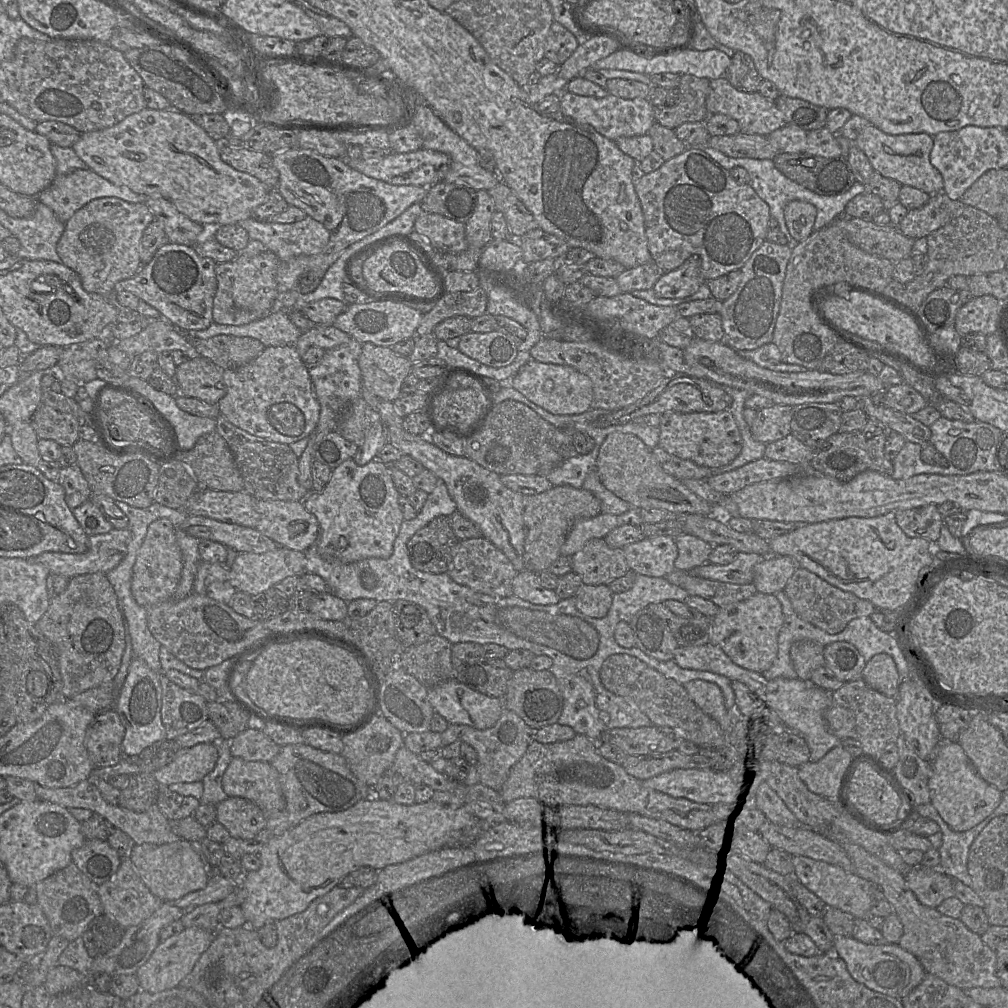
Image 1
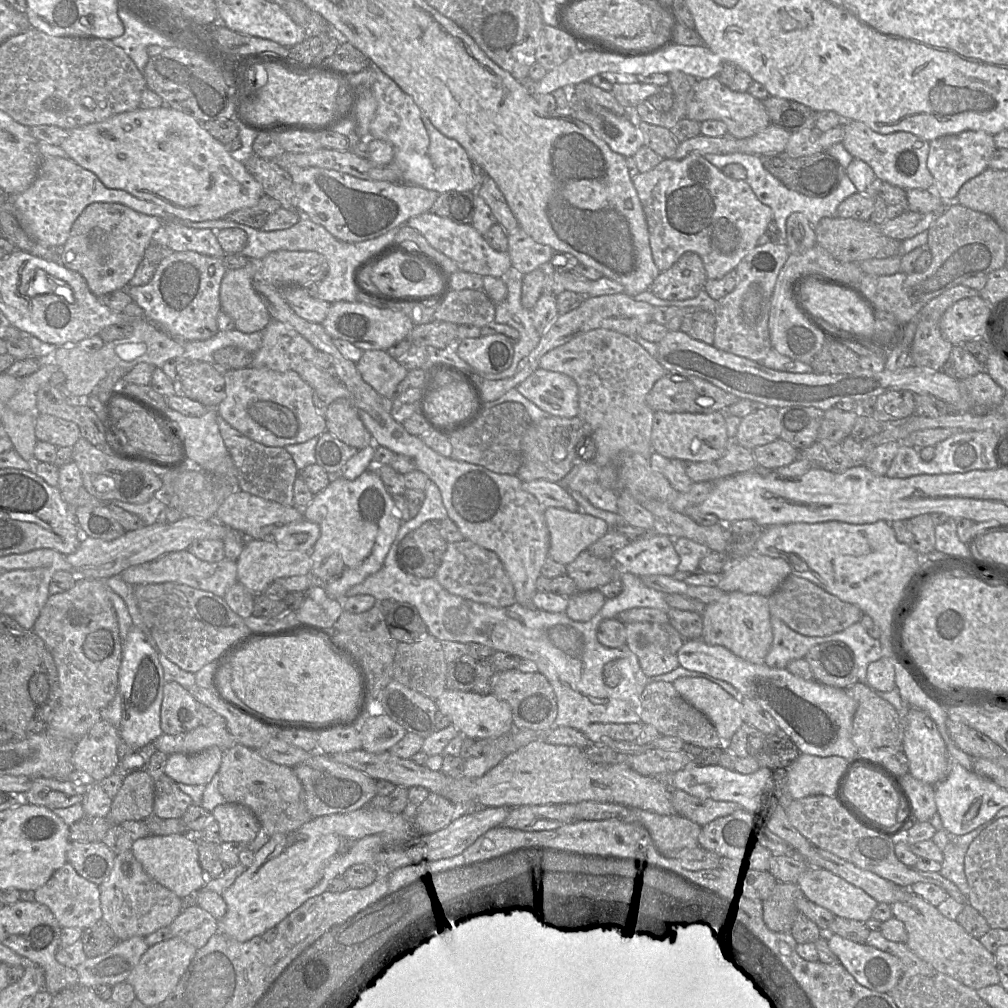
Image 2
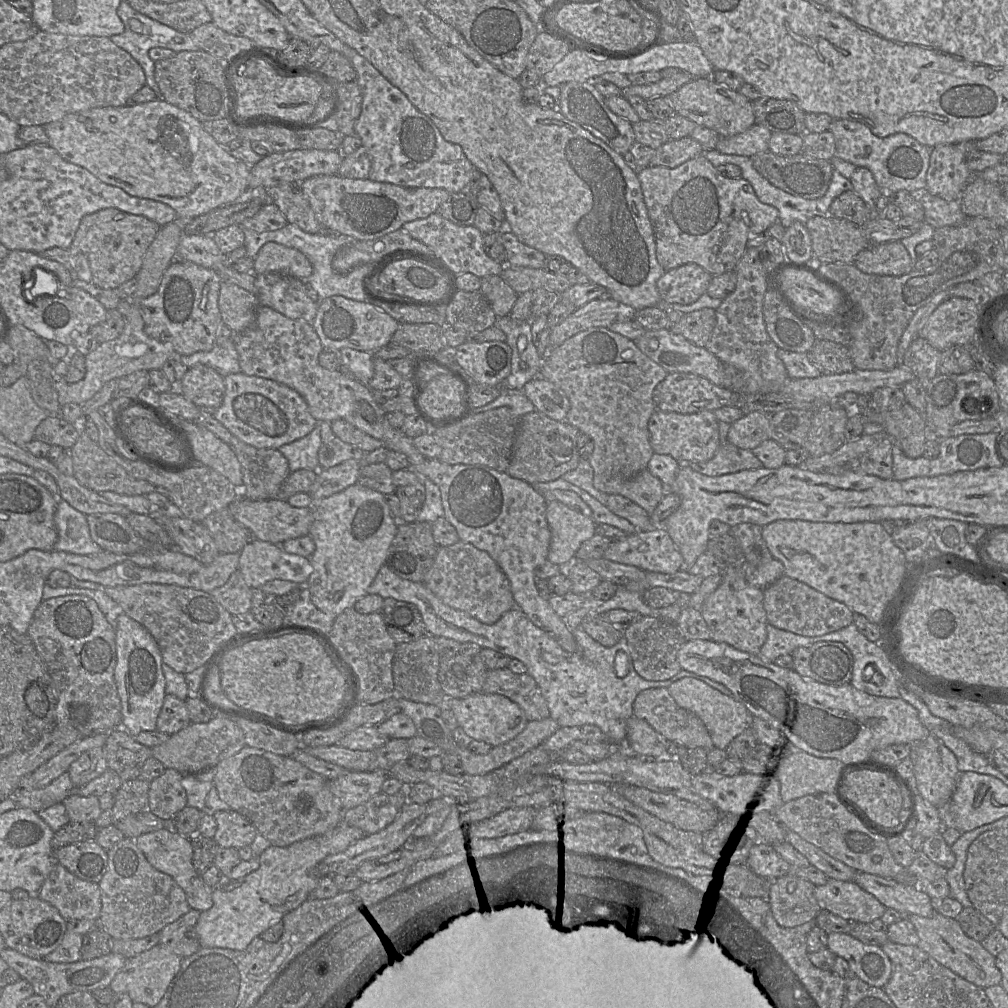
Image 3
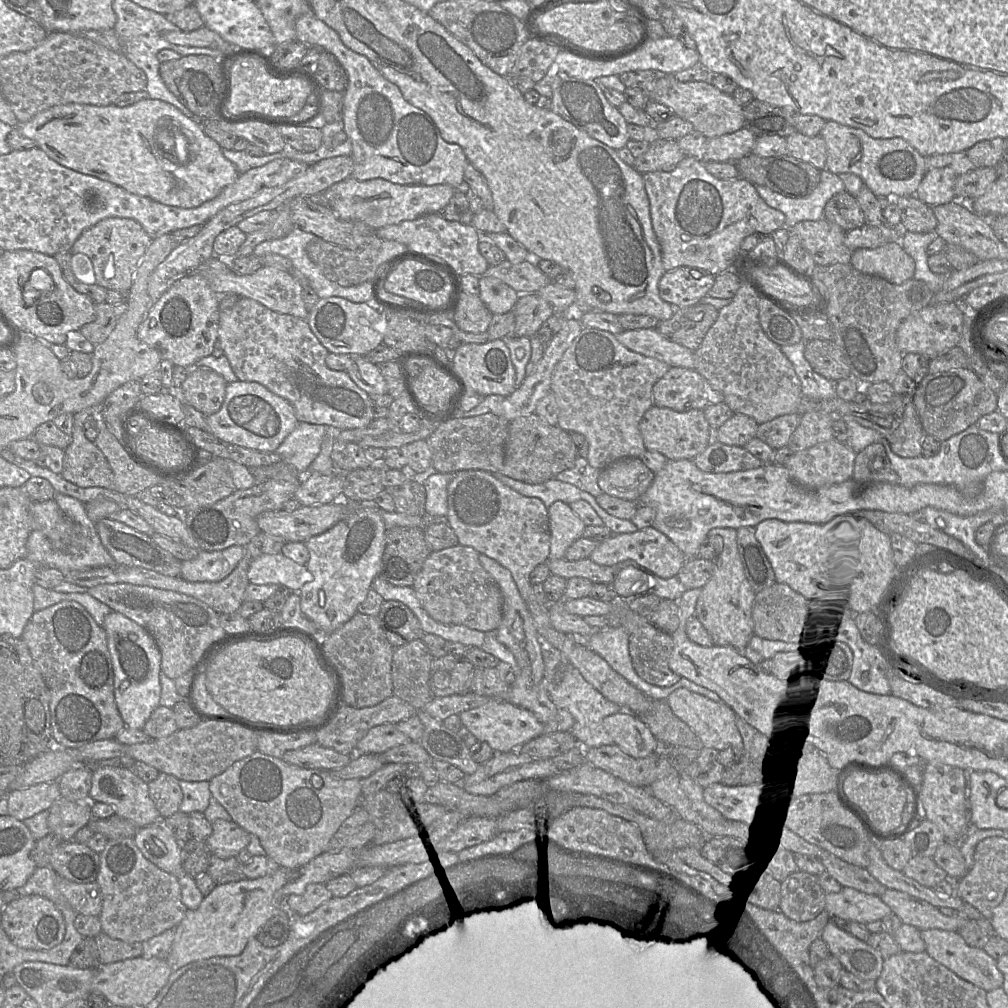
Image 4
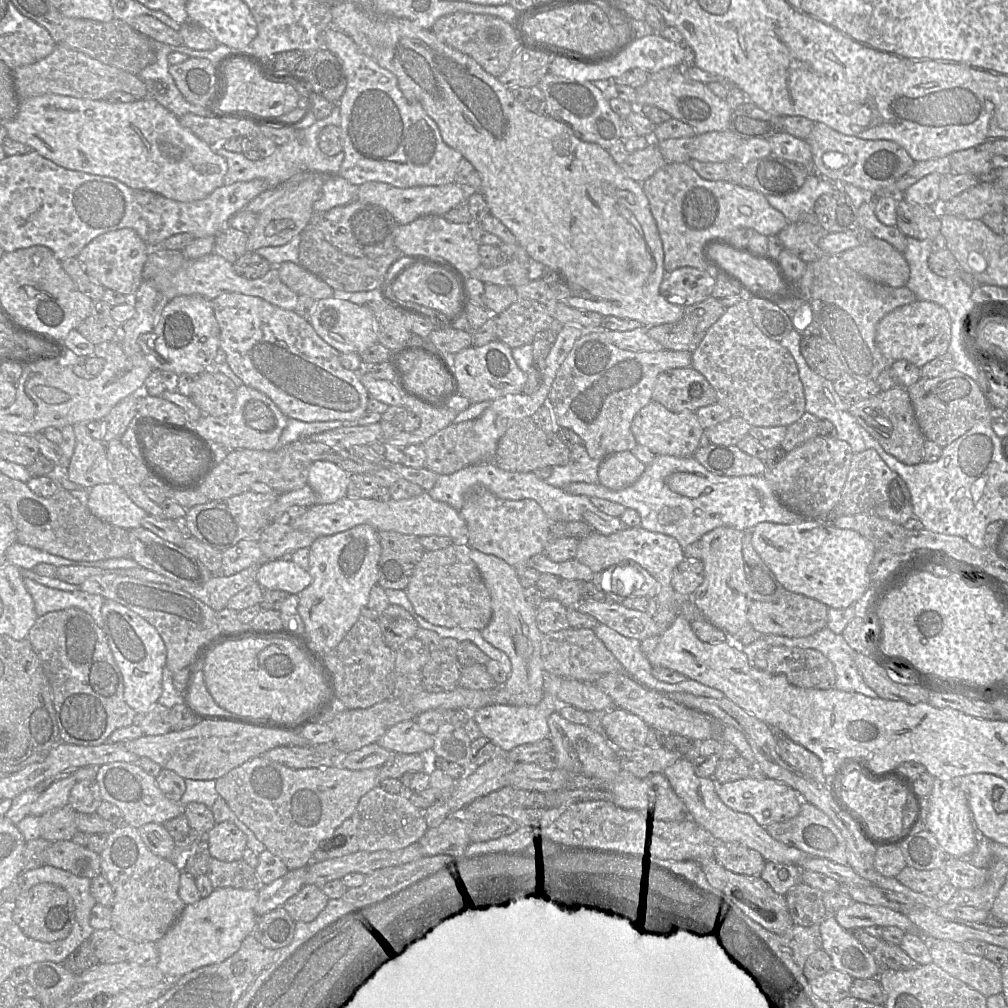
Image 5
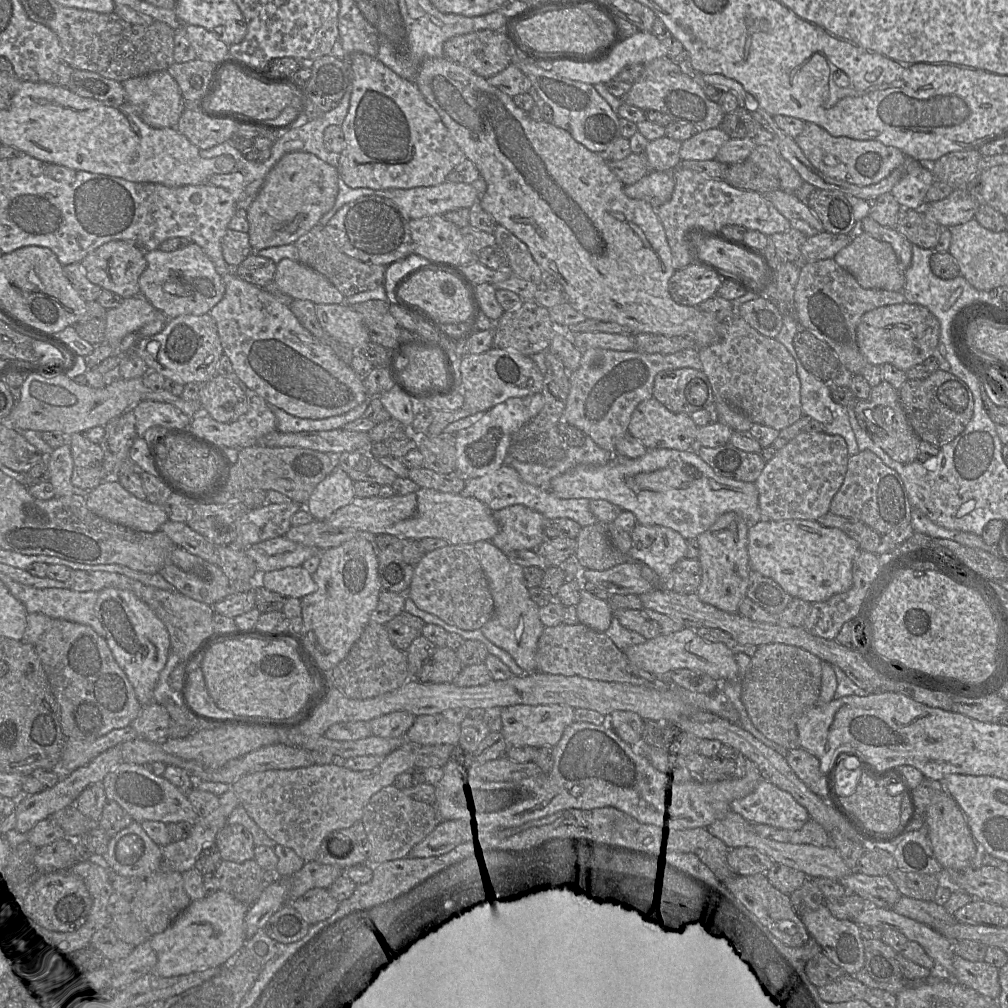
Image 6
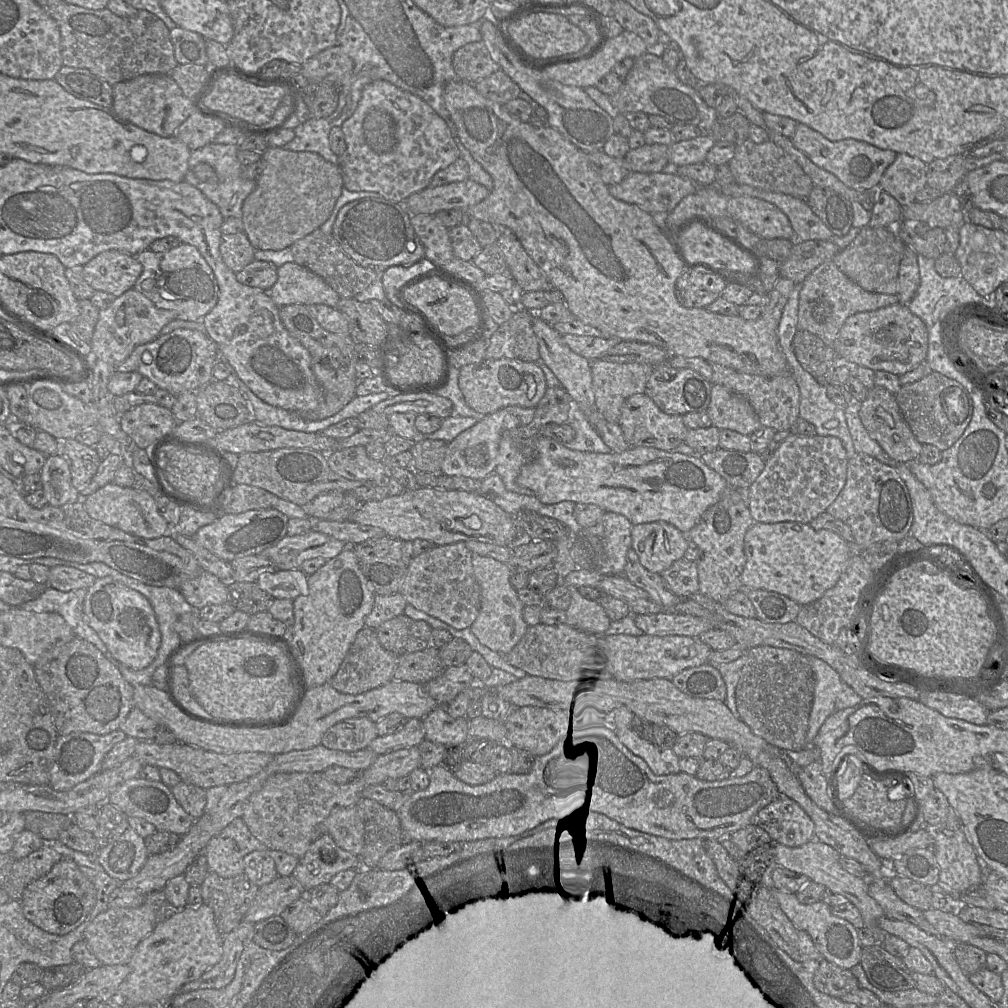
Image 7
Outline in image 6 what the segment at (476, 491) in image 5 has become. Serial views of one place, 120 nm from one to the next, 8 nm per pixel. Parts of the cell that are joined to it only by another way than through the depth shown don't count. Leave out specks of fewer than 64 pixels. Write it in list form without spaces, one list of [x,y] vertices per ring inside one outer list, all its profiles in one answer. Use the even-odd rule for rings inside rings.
[[[522,505],[508,506],[492,511],[498,532],[491,543],[503,553],[533,550],[544,540],[545,518]]]

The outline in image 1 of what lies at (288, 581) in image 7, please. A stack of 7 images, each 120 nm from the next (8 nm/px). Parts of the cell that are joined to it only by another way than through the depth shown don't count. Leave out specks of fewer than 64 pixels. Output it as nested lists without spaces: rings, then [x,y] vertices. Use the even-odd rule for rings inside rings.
[[[285,547],[262,554],[239,553],[230,568],[230,578],[237,591],[256,596],[286,577],[307,573],[305,566],[304,552]]]

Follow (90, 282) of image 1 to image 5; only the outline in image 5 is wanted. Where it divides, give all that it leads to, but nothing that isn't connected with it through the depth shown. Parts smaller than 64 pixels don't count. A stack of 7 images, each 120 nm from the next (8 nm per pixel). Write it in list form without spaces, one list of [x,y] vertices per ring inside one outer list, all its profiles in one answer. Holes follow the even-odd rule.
[[[122,228],[101,234],[78,254],[85,273],[105,289],[114,290],[132,298],[143,281],[143,268],[151,248],[131,228]]]

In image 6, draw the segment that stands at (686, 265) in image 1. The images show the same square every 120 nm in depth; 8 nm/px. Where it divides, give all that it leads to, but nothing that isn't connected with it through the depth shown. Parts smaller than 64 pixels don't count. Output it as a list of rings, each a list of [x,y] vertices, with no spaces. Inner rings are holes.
[[[690,263],[674,272],[668,281],[668,291],[677,304],[697,307],[715,296],[721,283],[714,272]]]

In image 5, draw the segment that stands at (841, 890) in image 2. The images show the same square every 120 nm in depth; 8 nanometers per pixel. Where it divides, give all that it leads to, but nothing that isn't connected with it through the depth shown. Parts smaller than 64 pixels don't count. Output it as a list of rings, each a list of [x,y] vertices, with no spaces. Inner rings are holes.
[[[852,902],[833,914],[837,922],[846,930],[866,926],[896,926],[905,933],[920,934],[909,918],[901,912],[887,907]]]

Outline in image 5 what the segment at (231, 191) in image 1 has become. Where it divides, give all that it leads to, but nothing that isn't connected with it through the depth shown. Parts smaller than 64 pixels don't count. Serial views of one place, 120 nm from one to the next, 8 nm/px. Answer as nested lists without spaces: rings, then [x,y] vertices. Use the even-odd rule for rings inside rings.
[[[59,94],[20,100],[16,116],[3,121],[7,136],[27,144],[60,167],[114,178],[125,185],[179,201],[201,200],[224,186],[228,164],[153,99],[114,103]]]

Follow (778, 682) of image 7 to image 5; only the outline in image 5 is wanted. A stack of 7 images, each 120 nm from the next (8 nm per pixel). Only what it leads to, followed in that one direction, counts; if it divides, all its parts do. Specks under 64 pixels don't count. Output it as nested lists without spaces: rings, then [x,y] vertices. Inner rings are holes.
[[[770,646],[765,671],[782,674],[790,684],[806,689],[830,689],[836,682],[832,662],[812,648]]]

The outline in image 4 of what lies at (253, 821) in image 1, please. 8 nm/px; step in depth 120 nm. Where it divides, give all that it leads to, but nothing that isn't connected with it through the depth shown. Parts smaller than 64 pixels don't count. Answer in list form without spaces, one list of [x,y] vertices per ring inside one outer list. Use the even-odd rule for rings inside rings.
[[[217,819],[212,823],[212,833],[206,844],[213,856],[221,859],[237,857],[250,842],[250,833],[234,821]]]

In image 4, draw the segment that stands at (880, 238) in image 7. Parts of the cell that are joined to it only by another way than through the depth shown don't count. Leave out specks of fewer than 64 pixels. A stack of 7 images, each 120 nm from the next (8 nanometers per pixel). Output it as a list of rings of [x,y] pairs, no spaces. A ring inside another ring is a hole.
[[[890,241],[875,248],[858,248],[852,251],[850,264],[862,273],[881,277],[893,284],[912,279],[915,271],[913,258],[903,249],[900,241]]]

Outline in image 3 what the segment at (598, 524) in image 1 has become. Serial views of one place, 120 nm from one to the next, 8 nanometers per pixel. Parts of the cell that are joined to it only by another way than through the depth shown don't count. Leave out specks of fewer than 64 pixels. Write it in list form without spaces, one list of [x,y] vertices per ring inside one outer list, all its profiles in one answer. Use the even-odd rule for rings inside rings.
[[[559,501],[547,503],[546,520],[551,531],[548,561],[566,568],[575,560],[581,544],[596,534],[592,517],[571,509]]]

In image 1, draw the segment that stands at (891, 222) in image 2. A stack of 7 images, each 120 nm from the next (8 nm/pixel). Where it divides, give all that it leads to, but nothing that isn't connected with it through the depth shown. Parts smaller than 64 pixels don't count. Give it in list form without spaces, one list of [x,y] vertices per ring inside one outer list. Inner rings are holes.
[[[943,191],[929,195],[925,205],[908,210],[897,225],[902,234],[913,239],[927,237],[960,216],[966,207],[961,200],[952,200]]]

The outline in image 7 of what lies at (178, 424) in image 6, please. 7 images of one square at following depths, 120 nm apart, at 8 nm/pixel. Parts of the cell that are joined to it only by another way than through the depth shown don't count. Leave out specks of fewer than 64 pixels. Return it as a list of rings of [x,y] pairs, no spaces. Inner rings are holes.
[[[142,403],[120,415],[120,426],[138,448],[148,451],[178,425],[172,410],[153,403]]]

